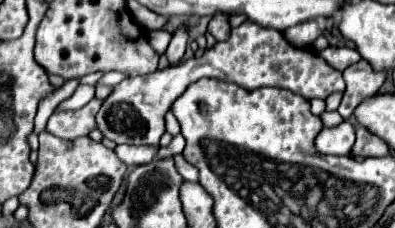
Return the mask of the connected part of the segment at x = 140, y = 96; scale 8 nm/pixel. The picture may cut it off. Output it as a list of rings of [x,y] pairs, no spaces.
[[[246,20],[242,26],[232,28],[232,34],[224,42],[216,42],[200,58],[188,58],[176,66],[156,70],[152,74],[126,78],[114,92],[104,100],[100,114],[96,116],[98,130],[116,144],[158,144],[164,134],[164,114],[170,110],[174,100],[200,78],[218,78],[234,82],[246,90],[256,90],[258,84],[280,84],[294,94],[300,94],[308,100],[326,98],[332,92],[344,92],[342,72],[328,66],[312,50],[294,48],[282,32],[266,30]]]

